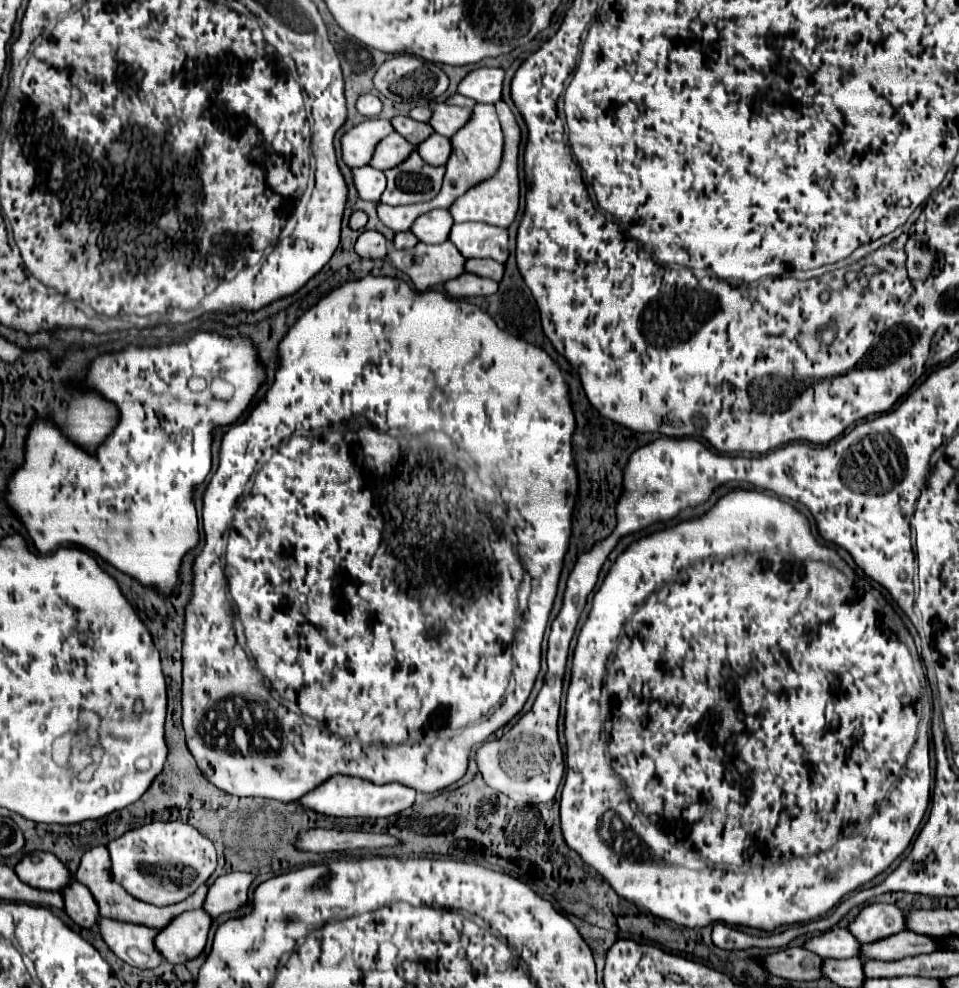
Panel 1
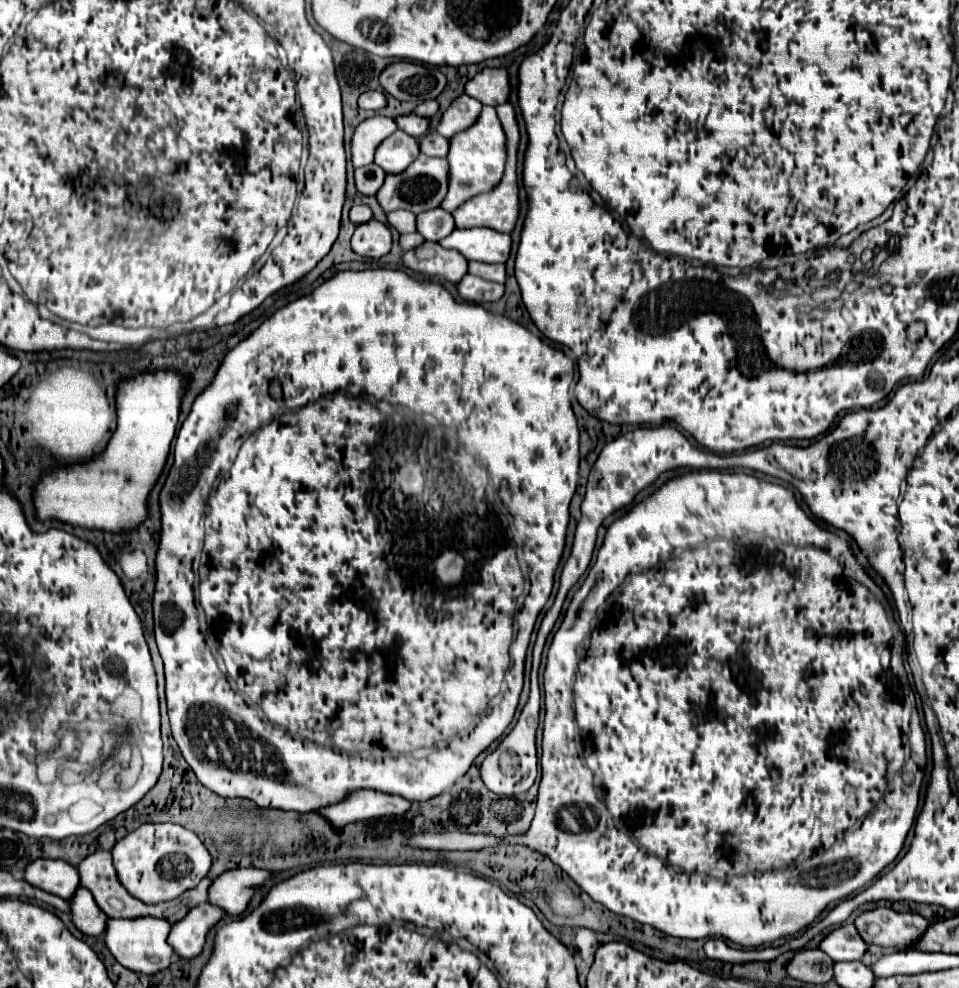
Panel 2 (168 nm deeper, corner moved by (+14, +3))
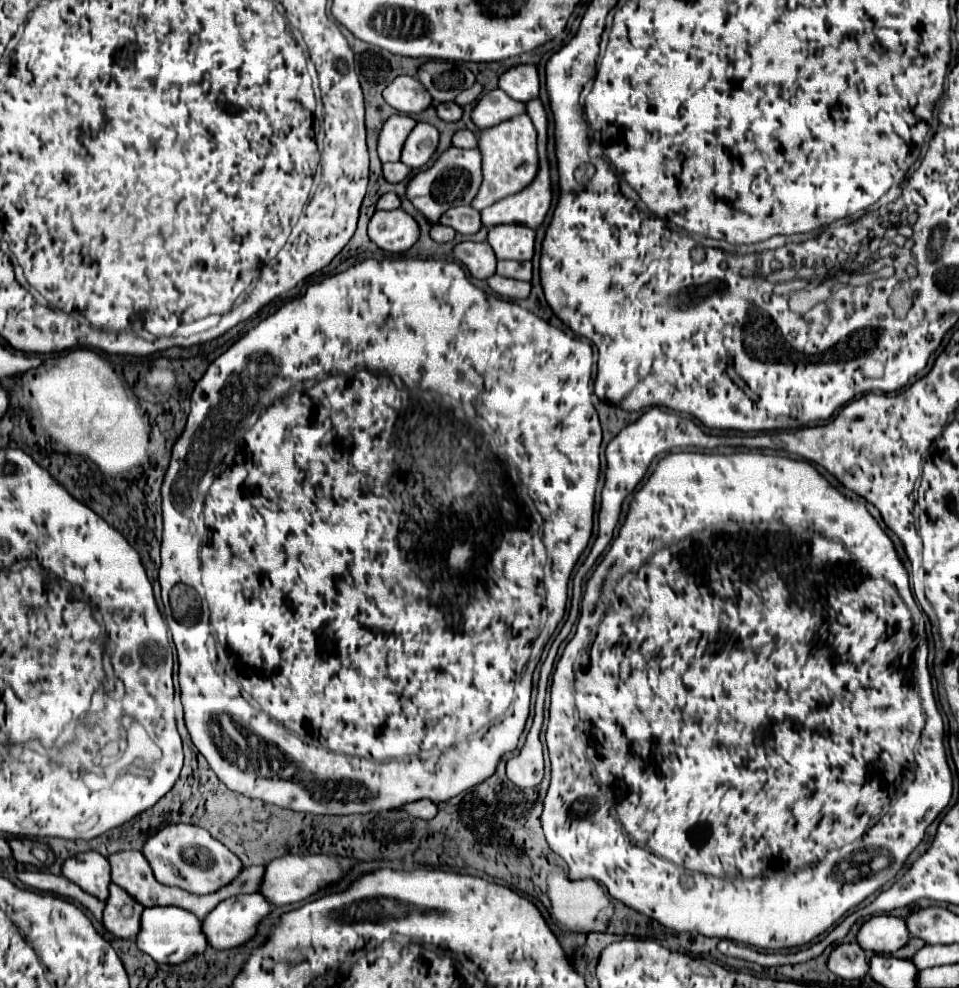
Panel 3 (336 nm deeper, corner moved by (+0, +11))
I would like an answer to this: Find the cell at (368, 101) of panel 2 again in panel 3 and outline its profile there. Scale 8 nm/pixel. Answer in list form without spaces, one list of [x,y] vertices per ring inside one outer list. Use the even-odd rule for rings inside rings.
[[[408,75],[396,77],[384,89],[384,99],[392,109],[406,113],[406,115],[422,113],[434,103],[434,99],[426,91],[426,87],[416,77],[408,77]]]

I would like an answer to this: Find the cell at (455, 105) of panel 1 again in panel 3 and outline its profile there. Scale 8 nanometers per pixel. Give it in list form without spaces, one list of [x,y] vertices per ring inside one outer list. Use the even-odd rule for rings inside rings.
[[[496,89],[496,91],[486,93],[478,101],[478,105],[472,113],[472,121],[480,129],[488,129],[488,127],[494,127],[512,117],[524,115],[524,113],[526,113],[526,103],[508,97],[506,93],[502,93],[502,89]]]

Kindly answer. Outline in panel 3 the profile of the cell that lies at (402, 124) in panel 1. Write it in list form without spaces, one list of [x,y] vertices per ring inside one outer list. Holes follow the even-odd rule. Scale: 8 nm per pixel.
[[[440,103],[436,107],[436,111],[438,111],[440,119],[444,119],[444,121],[460,121],[460,117],[462,117],[462,107],[456,103]]]

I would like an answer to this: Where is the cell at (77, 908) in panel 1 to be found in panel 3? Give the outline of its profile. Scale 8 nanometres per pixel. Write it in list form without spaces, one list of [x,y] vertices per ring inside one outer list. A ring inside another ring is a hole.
[[[110,885],[110,897],[106,899],[104,927],[122,939],[134,939],[140,931],[140,917],[144,905],[140,905],[134,897],[130,897],[118,885]]]

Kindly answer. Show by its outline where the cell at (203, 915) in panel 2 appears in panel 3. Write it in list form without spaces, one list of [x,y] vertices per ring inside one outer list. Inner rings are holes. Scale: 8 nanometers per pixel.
[[[258,893],[232,897],[232,899],[222,901],[218,905],[218,909],[214,909],[214,913],[210,913],[210,917],[206,917],[206,921],[202,921],[202,929],[208,937],[208,943],[214,949],[234,949],[234,947],[240,947],[240,945],[248,943],[250,939],[254,939],[254,935],[258,933],[258,925],[274,909],[276,909],[276,905],[270,903],[264,895],[258,895]]]

